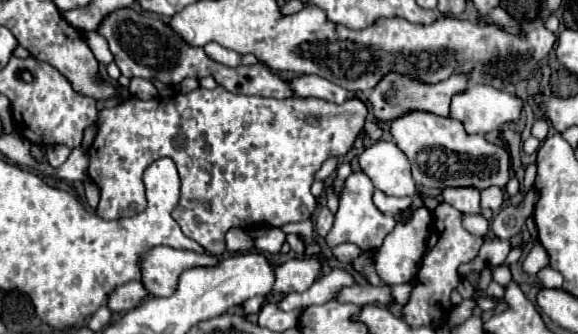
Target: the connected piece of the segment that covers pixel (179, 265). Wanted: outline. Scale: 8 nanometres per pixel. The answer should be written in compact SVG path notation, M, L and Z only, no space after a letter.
M156 246L140 256L142 286L150 296L170 296L176 290L178 274L190 266L214 266L218 262L210 254L194 254L188 250L176 250L168 246Z

